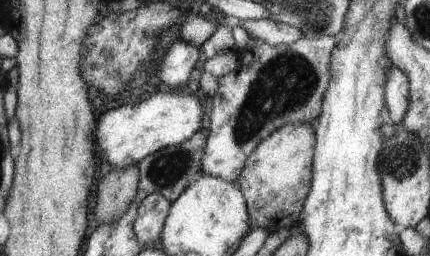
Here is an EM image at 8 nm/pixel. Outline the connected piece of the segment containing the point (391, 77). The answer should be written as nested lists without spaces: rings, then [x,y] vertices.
[[[391,66],[384,85],[386,108],[392,124],[400,125],[409,103],[408,77],[399,68]]]

